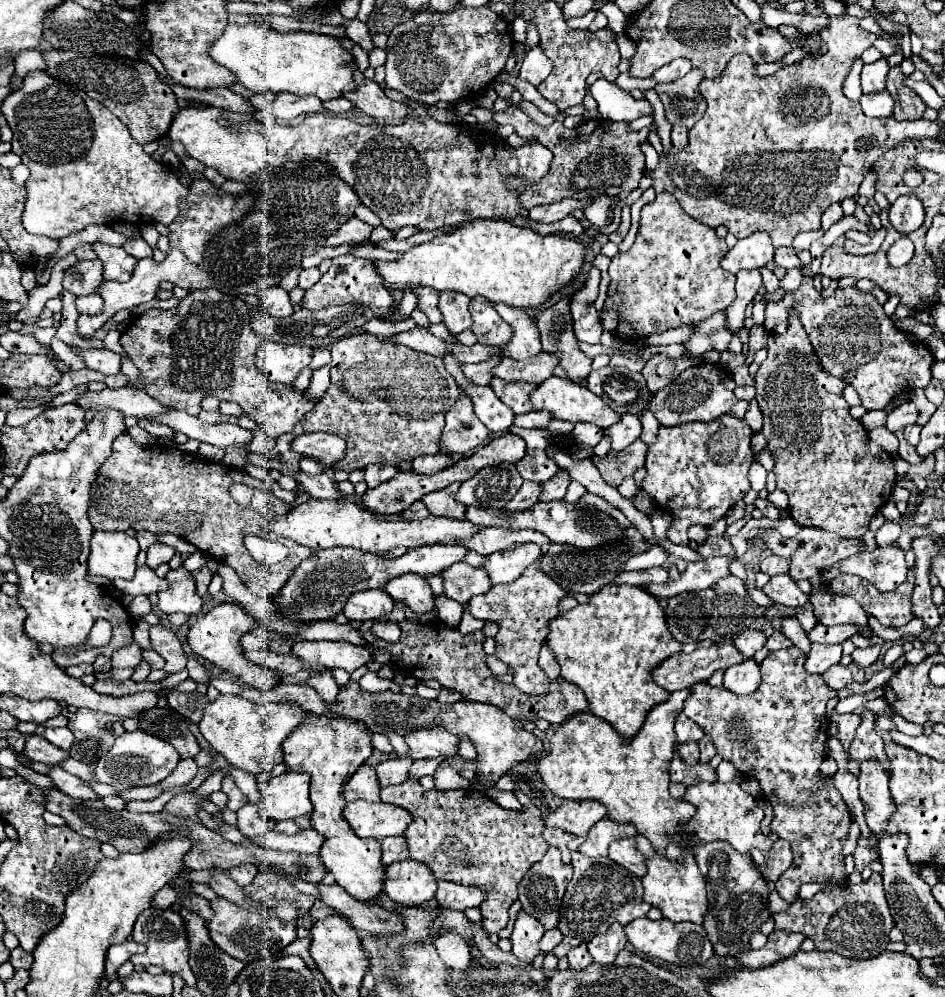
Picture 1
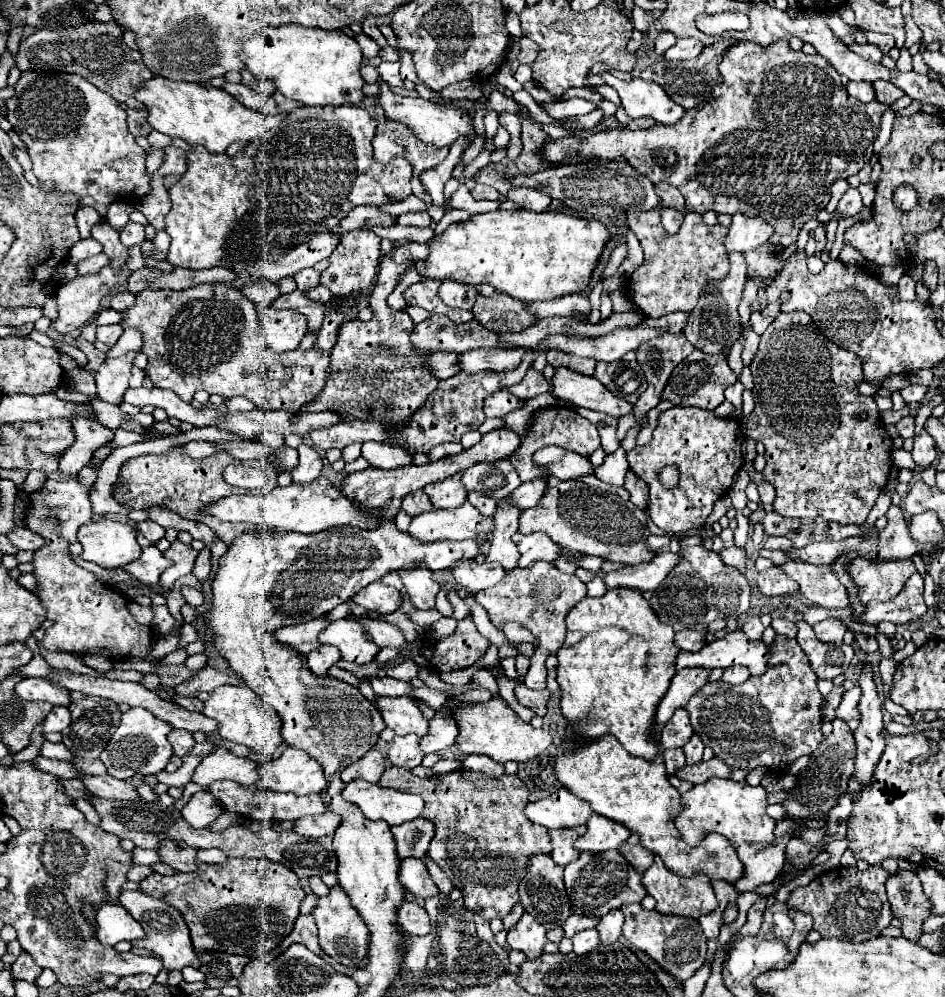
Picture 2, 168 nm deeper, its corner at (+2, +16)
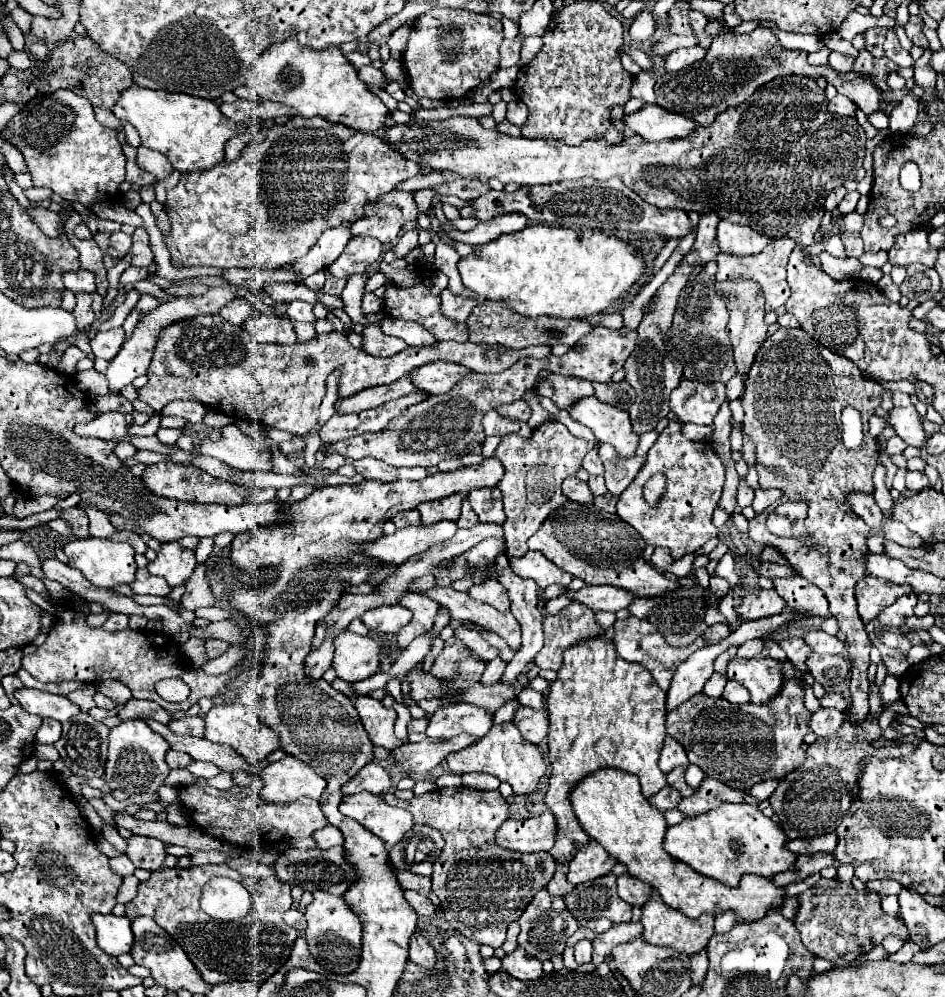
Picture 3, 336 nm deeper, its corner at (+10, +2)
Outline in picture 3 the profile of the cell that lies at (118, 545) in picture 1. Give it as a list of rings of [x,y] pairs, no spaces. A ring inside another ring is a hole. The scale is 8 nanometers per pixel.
[[[77,538],[71,540],[63,546],[63,552],[69,558],[69,566],[77,568],[83,572],[83,576],[93,584],[93,586],[101,586],[101,588],[113,588],[117,584],[131,584],[137,572],[137,564],[133,560],[135,552],[129,544],[123,542],[113,542],[109,538]]]

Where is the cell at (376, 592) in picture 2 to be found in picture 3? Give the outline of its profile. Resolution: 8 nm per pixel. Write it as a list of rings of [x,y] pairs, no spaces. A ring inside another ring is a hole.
[[[401,604],[395,606],[381,606],[375,610],[369,610],[361,616],[363,624],[371,632],[381,632],[381,634],[395,634],[401,626],[405,626],[411,620],[411,612],[403,608]]]

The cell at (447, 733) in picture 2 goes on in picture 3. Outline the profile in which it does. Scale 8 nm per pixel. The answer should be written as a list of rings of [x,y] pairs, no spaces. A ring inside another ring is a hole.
[[[449,704],[433,712],[427,726],[427,738],[449,740],[457,734],[471,734],[483,738],[491,728],[491,714],[473,704]]]

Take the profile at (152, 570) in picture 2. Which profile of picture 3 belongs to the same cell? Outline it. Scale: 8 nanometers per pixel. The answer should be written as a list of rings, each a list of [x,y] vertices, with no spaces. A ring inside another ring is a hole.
[[[147,568],[137,570],[137,578],[131,584],[131,590],[133,594],[153,594],[153,596],[167,596],[171,592],[169,584],[163,578],[149,574]]]

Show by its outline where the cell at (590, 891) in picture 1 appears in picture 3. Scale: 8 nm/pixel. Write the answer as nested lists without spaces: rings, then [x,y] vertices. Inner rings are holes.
[[[607,874],[605,878],[597,878],[597,882],[575,886],[563,898],[567,910],[575,914],[577,920],[609,918],[613,922],[629,922],[633,906],[629,906],[629,902],[621,902],[615,880],[615,874]]]

